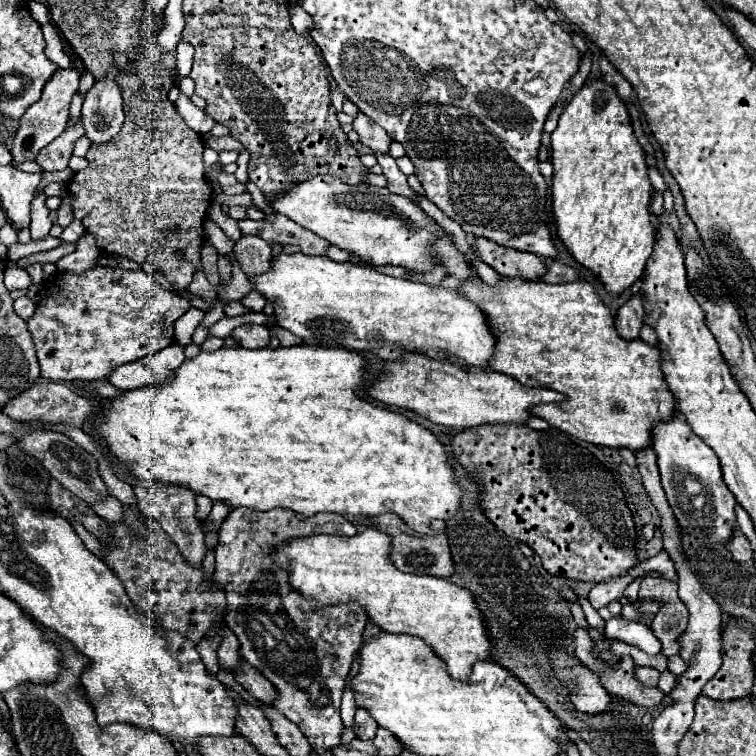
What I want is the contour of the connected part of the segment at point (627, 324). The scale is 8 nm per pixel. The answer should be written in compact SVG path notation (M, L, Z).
M635 292L617 312L617 332L625 340L633 340L639 336L639 330L643 326L645 318L645 296L641 292Z

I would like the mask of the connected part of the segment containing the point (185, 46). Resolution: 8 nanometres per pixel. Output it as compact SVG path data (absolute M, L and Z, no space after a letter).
M179 40L177 44L177 66L179 66L179 78L187 76L191 72L193 64L193 46L187 40Z

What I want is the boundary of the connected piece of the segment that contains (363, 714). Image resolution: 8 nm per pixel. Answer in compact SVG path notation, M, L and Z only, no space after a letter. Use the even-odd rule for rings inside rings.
M359 708L355 714L355 734L361 740L371 740L377 730L377 722L371 718L371 714L365 708Z

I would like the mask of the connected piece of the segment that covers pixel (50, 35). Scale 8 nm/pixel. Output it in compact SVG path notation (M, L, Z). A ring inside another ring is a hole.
M51 24L41 26L41 30L45 34L45 56L60 68L71 68L71 60L63 52L63 42L57 30Z

